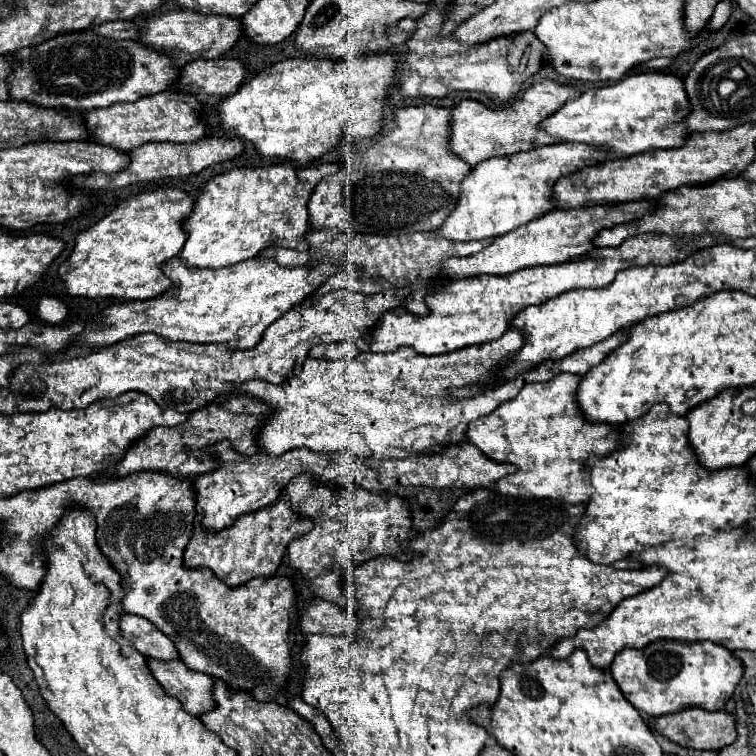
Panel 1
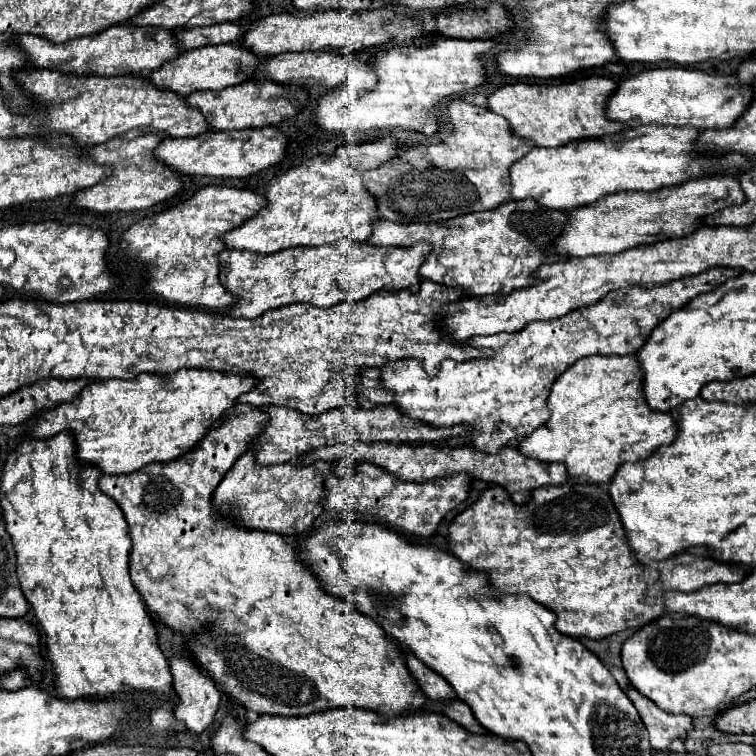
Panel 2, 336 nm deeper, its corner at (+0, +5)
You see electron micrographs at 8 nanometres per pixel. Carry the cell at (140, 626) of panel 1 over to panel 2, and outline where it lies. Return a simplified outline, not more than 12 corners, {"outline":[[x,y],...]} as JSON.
{"outline":[[190,661],[168,665],[180,703],[174,711],[192,733],[206,731],[222,693]]}

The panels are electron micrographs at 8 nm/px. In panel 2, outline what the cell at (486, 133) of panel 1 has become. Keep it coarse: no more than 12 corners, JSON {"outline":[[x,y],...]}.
{"outline":[[514,83],[488,97],[518,139],[558,147],[624,125],[604,117],[616,83]]}

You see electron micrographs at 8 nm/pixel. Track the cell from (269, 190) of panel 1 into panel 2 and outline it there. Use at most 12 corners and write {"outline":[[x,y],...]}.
{"outline":[[396,139],[348,143],[264,187],[228,249],[326,245],[376,219],[362,185]]}

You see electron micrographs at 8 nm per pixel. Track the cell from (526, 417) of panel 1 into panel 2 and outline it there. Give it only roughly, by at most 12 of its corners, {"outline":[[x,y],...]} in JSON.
{"outline":[[632,355],[584,357],[520,453],[608,487],[670,445]]}

